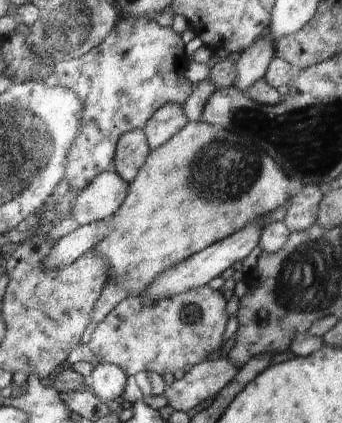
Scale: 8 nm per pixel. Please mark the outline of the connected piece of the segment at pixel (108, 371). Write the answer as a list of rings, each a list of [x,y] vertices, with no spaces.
[[[98,364],[90,372],[88,385],[105,404],[123,395],[127,384],[126,372],[114,364]]]

